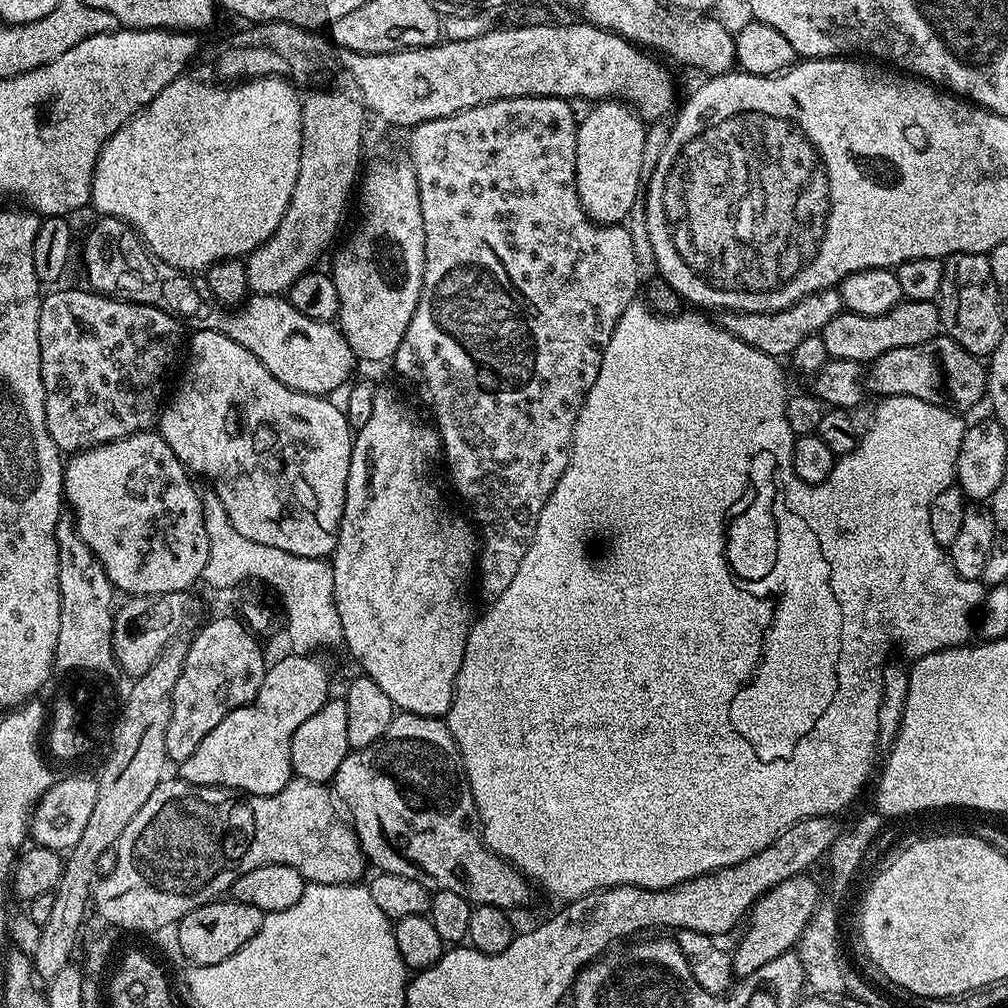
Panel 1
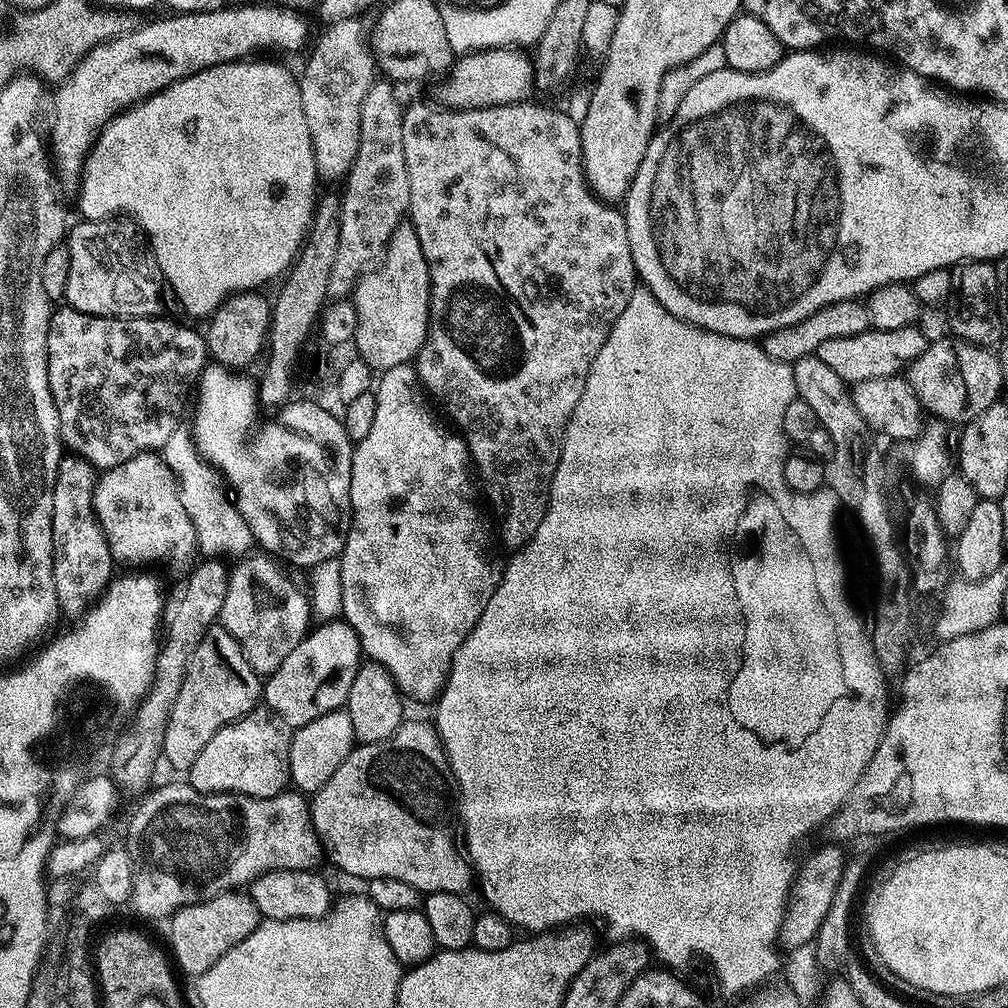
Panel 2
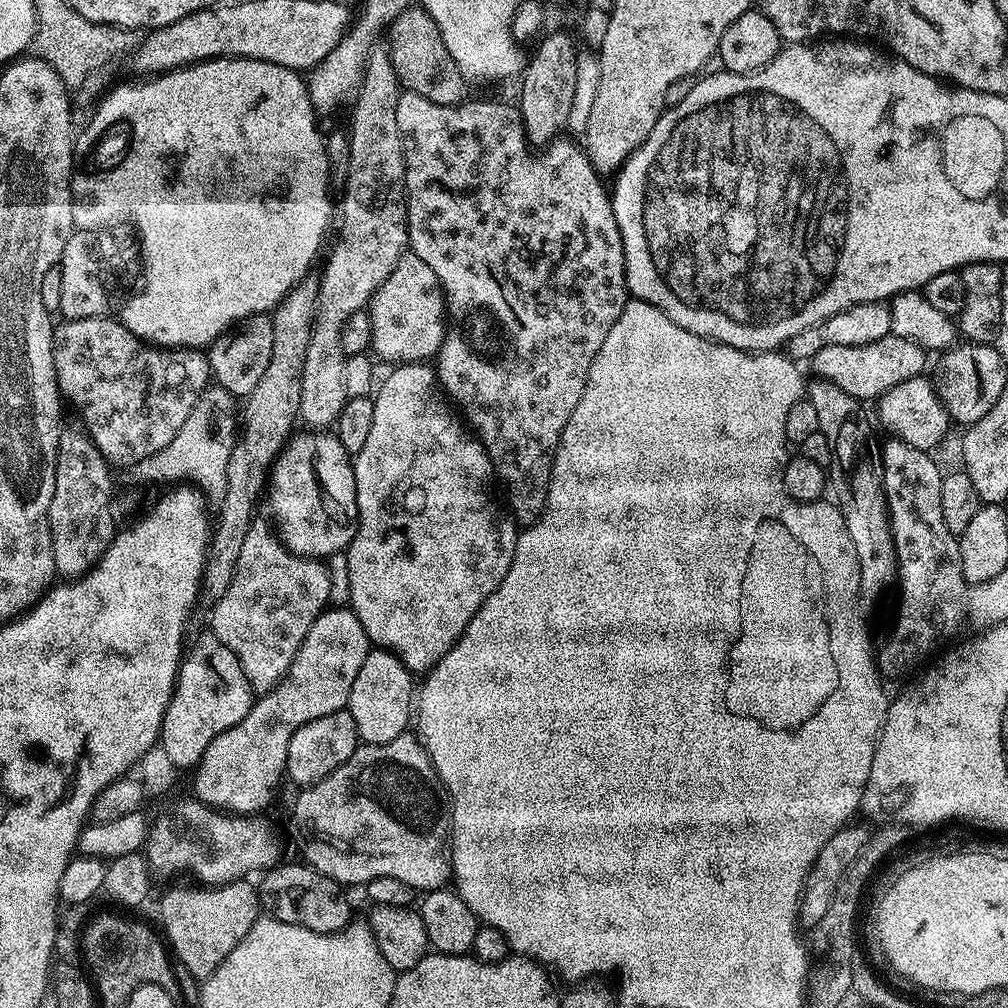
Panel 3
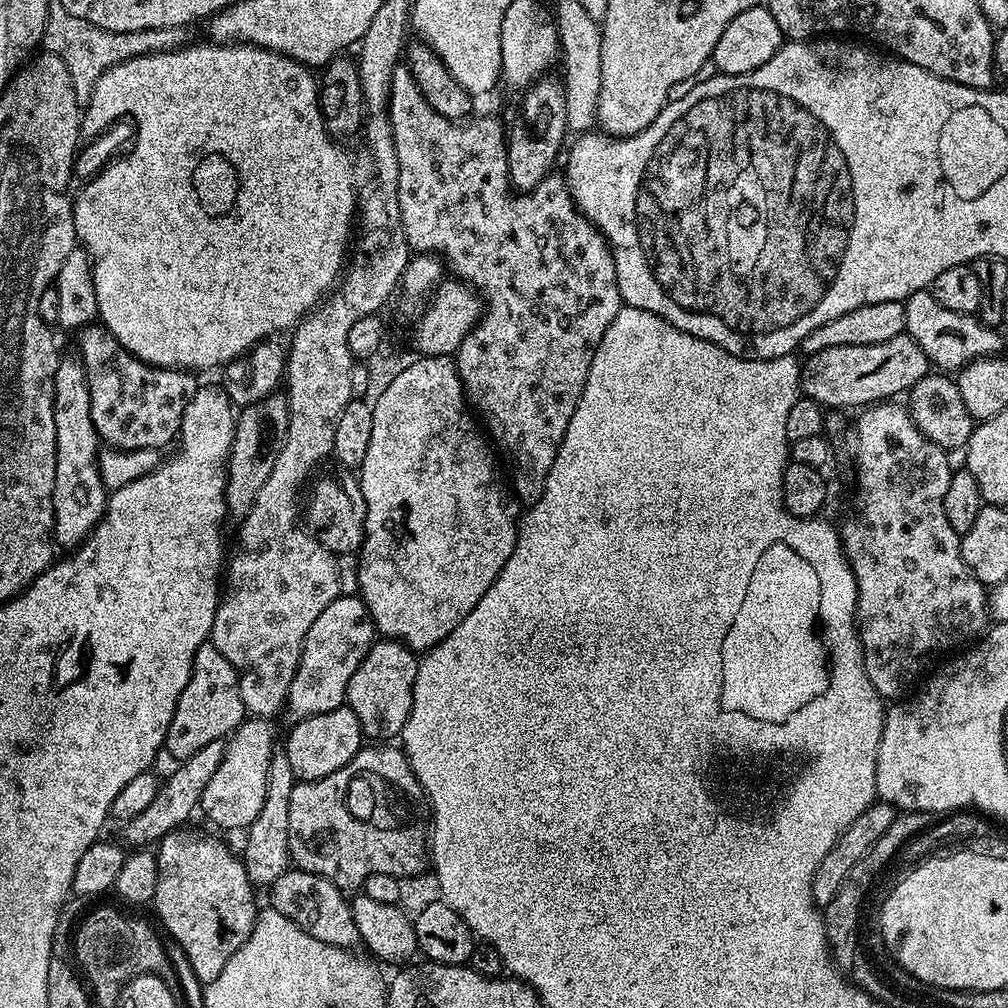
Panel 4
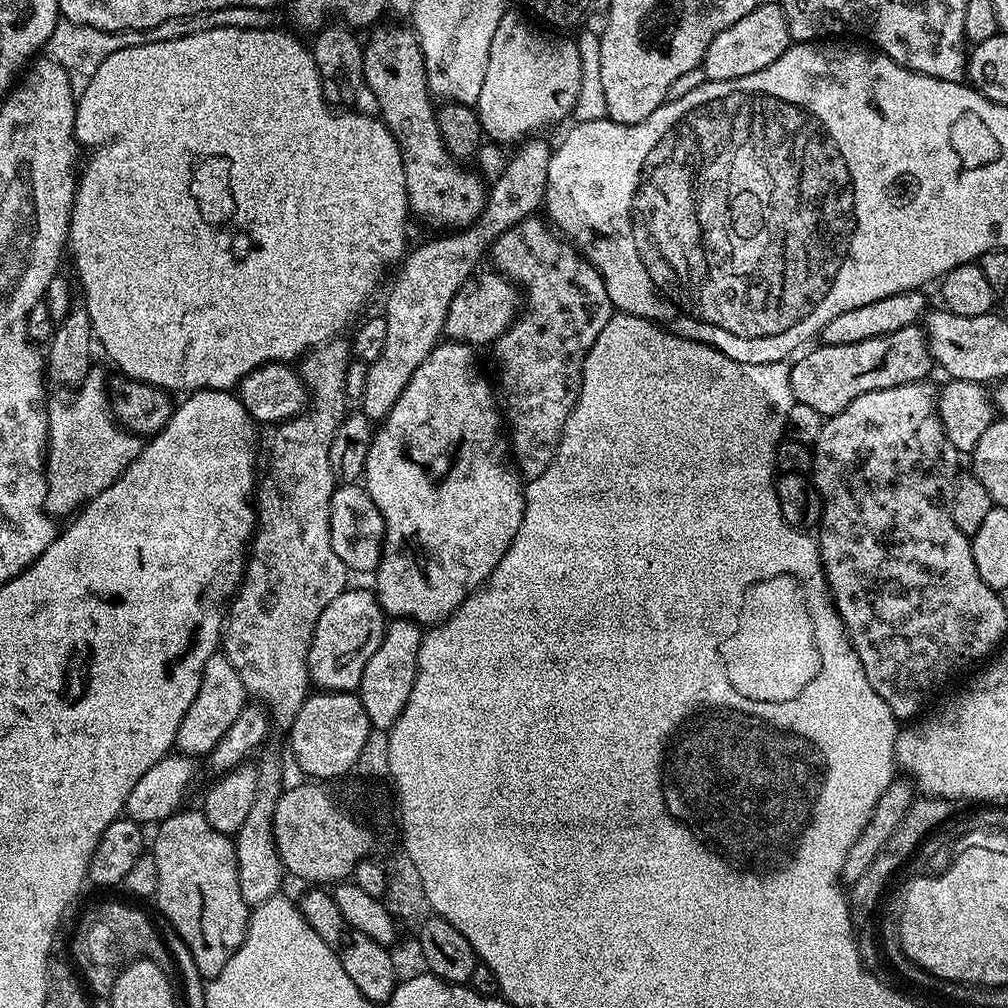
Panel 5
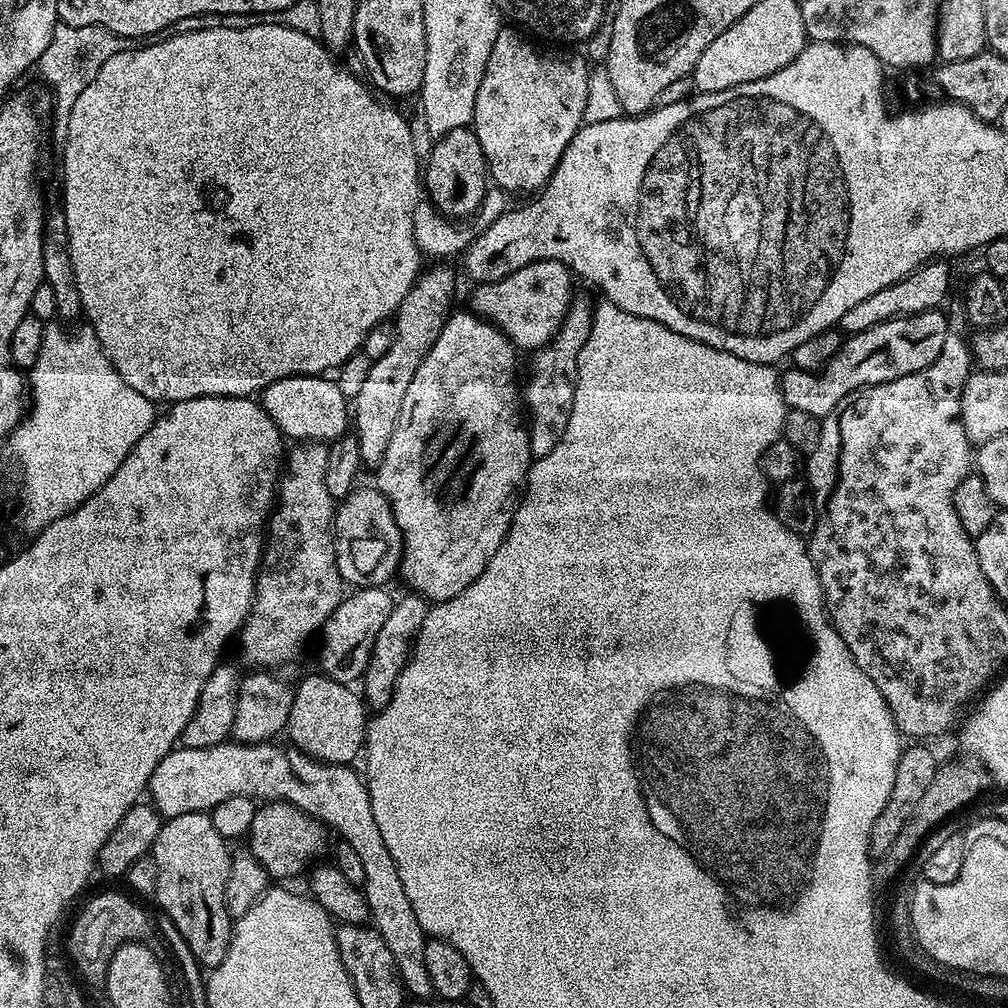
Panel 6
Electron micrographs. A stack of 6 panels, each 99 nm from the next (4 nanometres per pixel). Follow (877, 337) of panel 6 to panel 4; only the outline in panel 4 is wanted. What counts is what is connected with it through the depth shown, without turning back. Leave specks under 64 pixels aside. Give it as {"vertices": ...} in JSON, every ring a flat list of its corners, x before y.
{"vertices":[[905,334,890,338,890,342,874,342,874,346,830,346,830,350,818,350,818,354,807,357,800,369,800,391,809,400,828,410,863,409,877,402,888,402,901,392,907,393,923,376,929,375,930,365,926,354]]}

